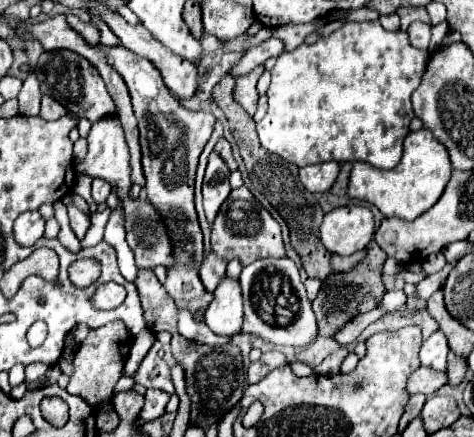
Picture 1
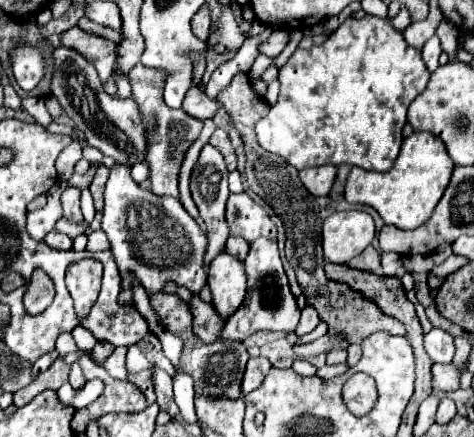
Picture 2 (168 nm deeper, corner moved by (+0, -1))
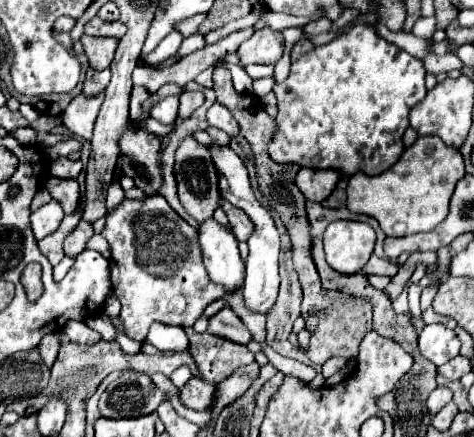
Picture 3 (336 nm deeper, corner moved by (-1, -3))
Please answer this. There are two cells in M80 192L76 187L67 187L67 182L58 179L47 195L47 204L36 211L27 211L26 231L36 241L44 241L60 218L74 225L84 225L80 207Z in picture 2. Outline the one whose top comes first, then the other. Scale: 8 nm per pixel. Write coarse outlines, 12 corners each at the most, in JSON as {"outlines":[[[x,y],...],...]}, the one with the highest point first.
{"outlines":[[[58,179],[46,206],[27,211],[26,231],[44,241],[63,217],[60,197],[67,182]],[[66,187],[60,197],[63,218],[84,225],[80,192]]]}

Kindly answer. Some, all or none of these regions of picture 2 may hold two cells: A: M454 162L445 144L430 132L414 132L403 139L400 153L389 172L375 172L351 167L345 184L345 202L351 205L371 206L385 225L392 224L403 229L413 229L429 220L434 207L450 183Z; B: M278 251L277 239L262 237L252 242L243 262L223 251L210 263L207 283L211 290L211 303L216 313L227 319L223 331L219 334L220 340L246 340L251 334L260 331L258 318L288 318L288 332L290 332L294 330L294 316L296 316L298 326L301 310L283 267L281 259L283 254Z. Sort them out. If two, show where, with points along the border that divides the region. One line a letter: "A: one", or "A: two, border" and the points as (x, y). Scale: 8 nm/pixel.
A: one
B: two, border (243, 262), (242, 268), (246, 278), (244, 297), (227, 319)

